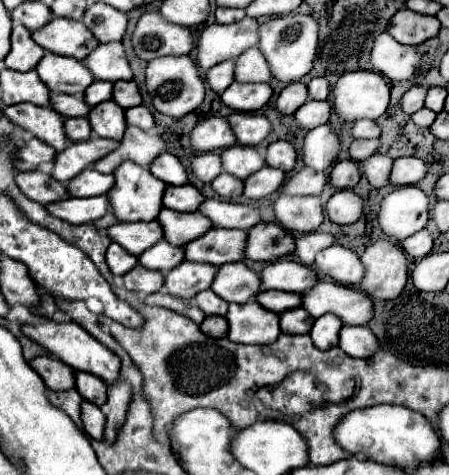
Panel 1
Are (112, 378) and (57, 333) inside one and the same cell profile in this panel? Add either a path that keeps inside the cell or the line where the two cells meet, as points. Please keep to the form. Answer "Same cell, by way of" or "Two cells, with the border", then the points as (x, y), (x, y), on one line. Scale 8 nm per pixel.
Same cell, by way of (93, 359)

